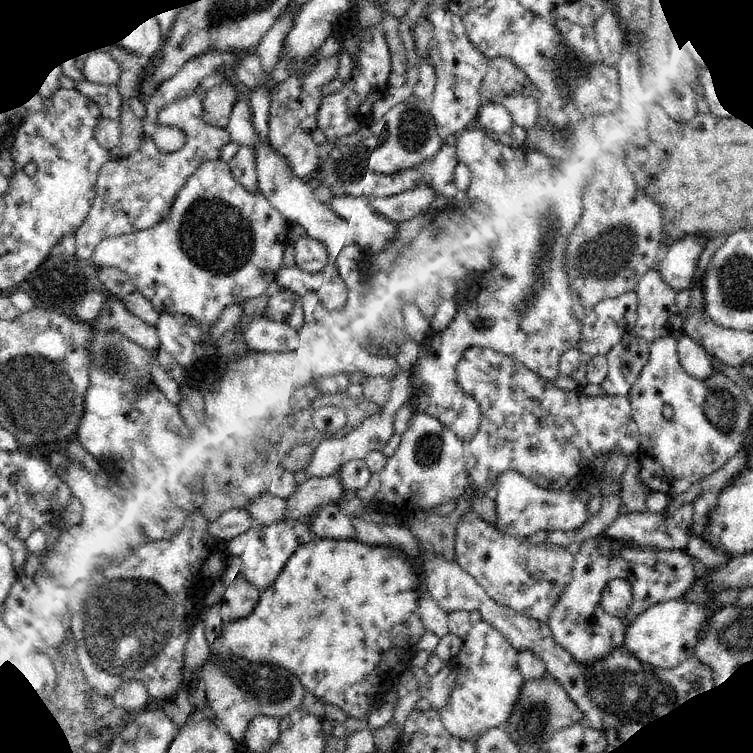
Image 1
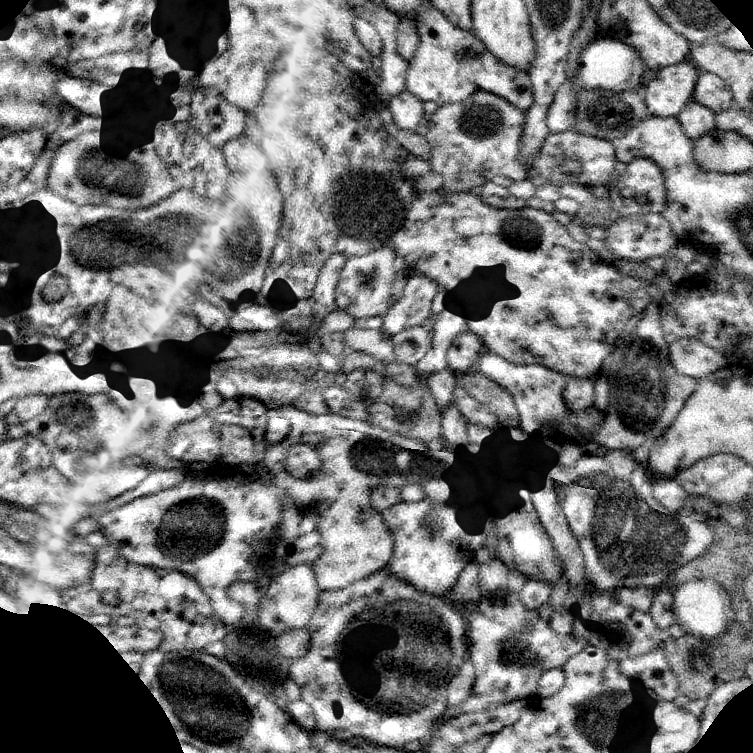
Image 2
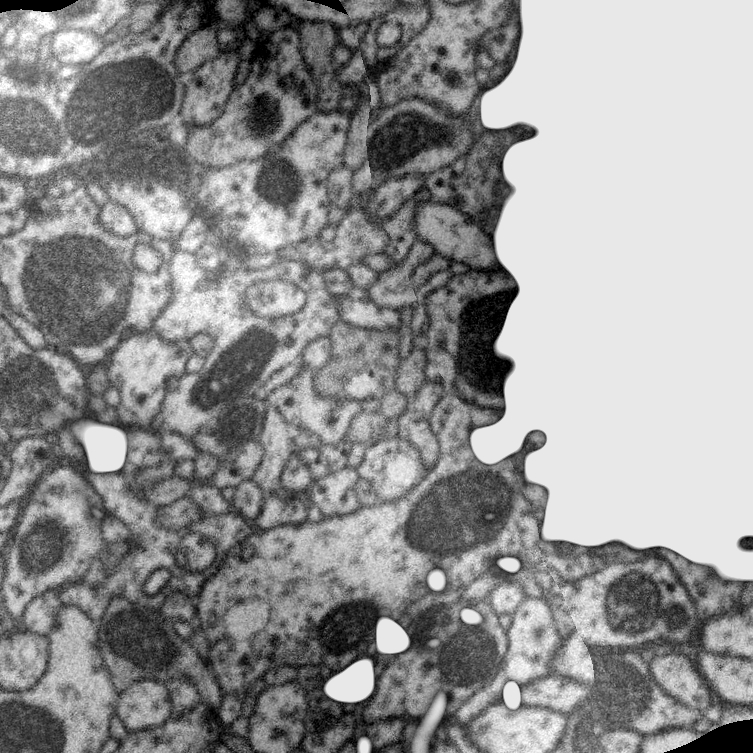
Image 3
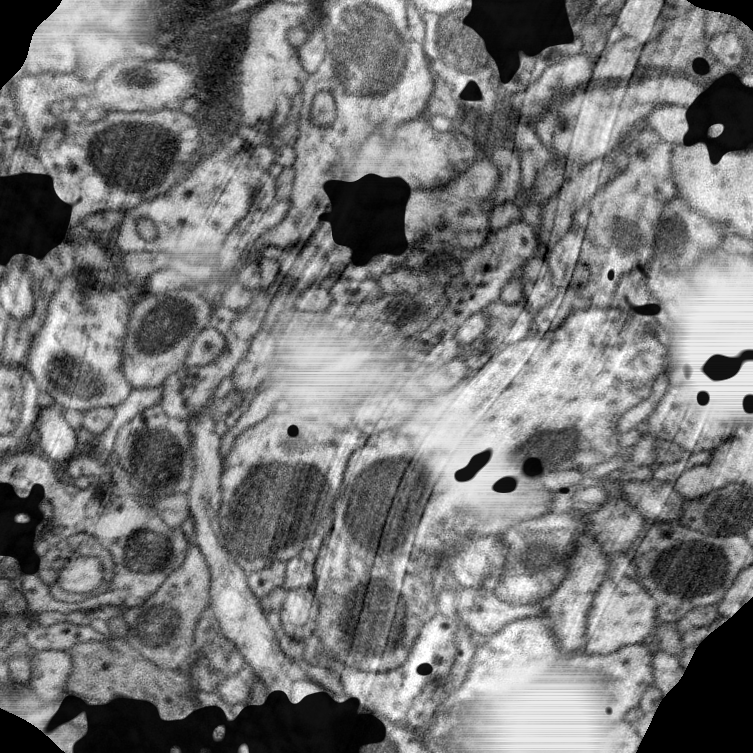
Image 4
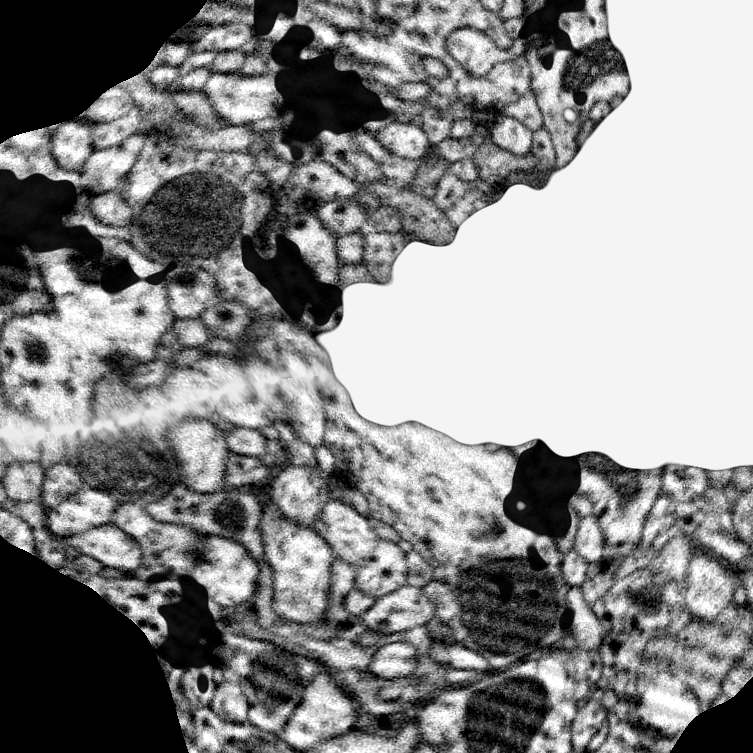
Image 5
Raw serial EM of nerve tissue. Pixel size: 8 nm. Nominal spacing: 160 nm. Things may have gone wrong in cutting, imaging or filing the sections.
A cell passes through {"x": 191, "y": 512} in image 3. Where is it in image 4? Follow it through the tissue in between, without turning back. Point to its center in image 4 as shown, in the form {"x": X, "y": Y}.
{"x": 557, "y": 217}

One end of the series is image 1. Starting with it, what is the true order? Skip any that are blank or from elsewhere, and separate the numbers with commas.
1, 2, 3, 4, 5

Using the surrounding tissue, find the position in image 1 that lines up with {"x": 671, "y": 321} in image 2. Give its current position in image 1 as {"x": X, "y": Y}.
{"x": 299, "y": 726}

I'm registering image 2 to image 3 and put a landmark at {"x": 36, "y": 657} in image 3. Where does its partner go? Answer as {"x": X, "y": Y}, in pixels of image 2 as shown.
{"x": 714, "y": 476}

